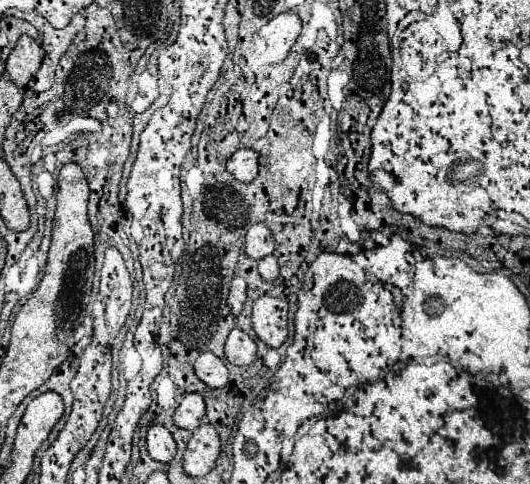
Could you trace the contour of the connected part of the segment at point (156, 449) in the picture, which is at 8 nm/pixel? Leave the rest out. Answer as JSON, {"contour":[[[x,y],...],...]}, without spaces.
{"contour":[[[150,425],[146,435],[146,447],[150,457],[168,463],[176,455],[176,443],[172,433],[164,425]]]}

